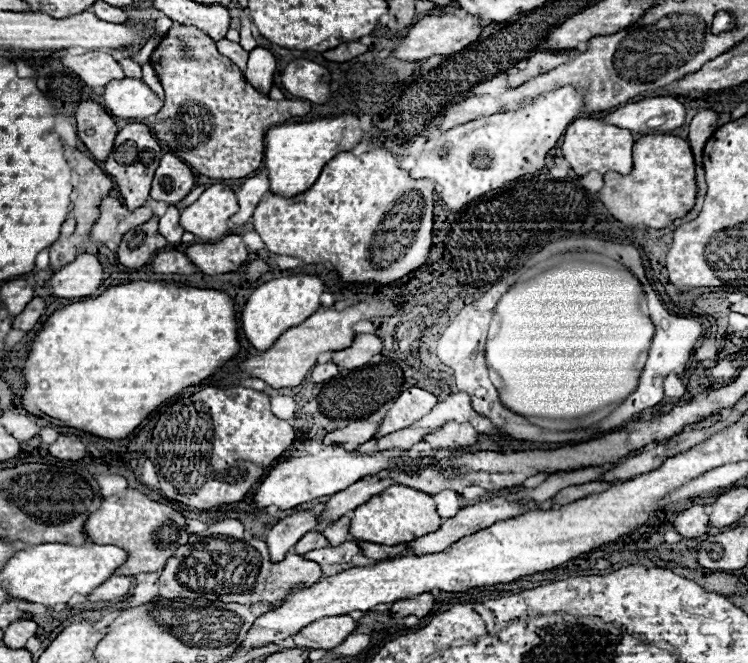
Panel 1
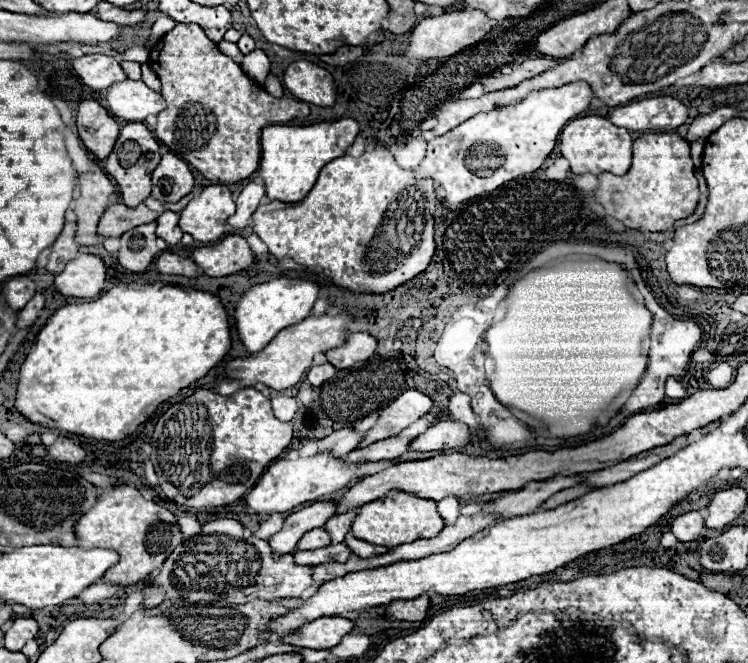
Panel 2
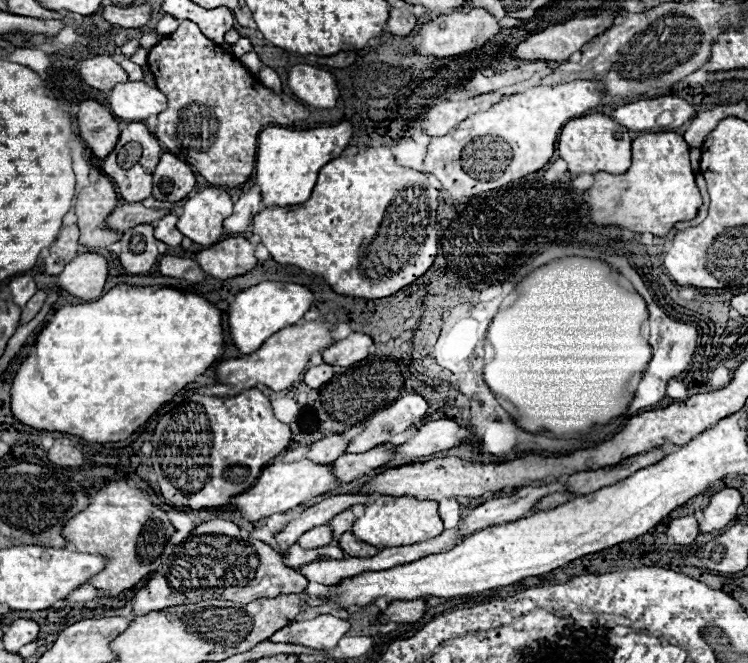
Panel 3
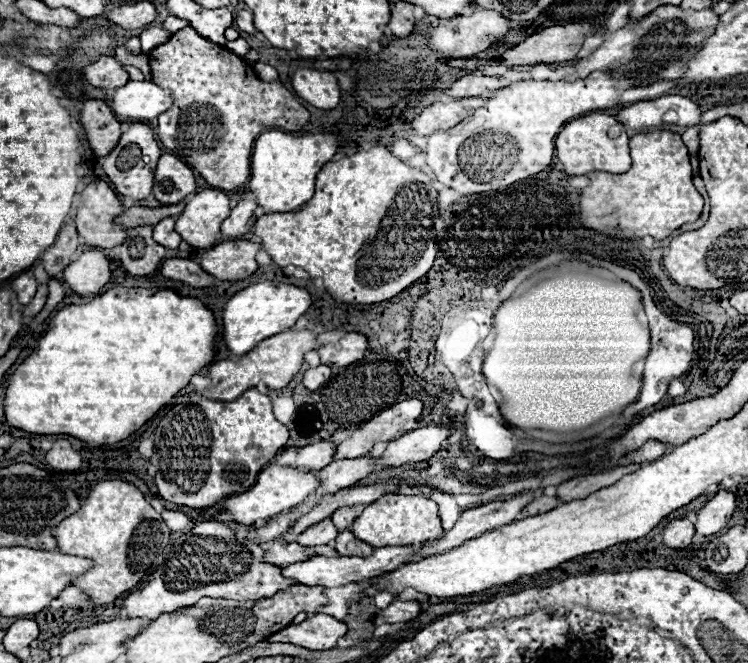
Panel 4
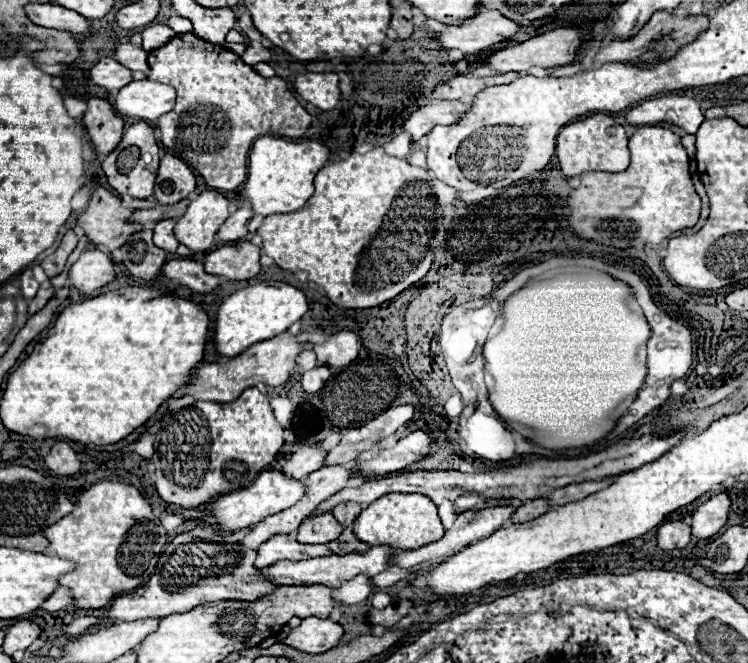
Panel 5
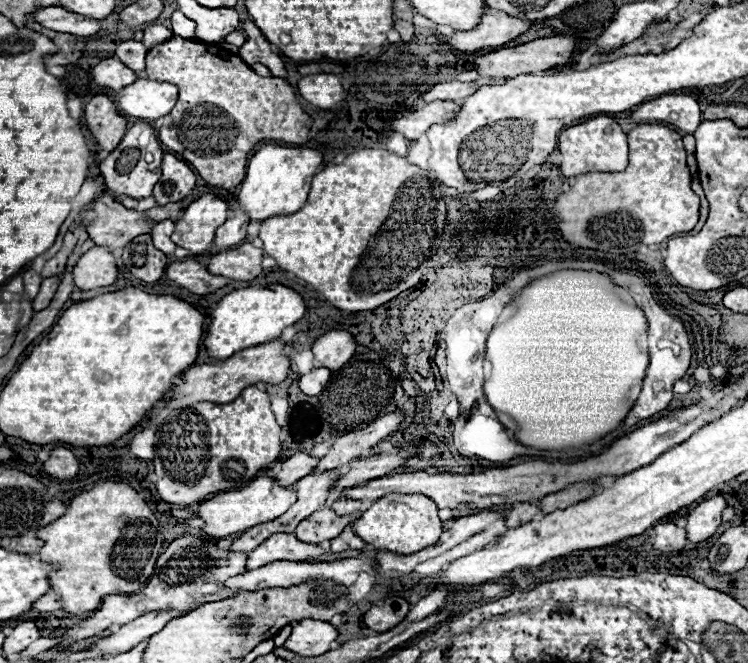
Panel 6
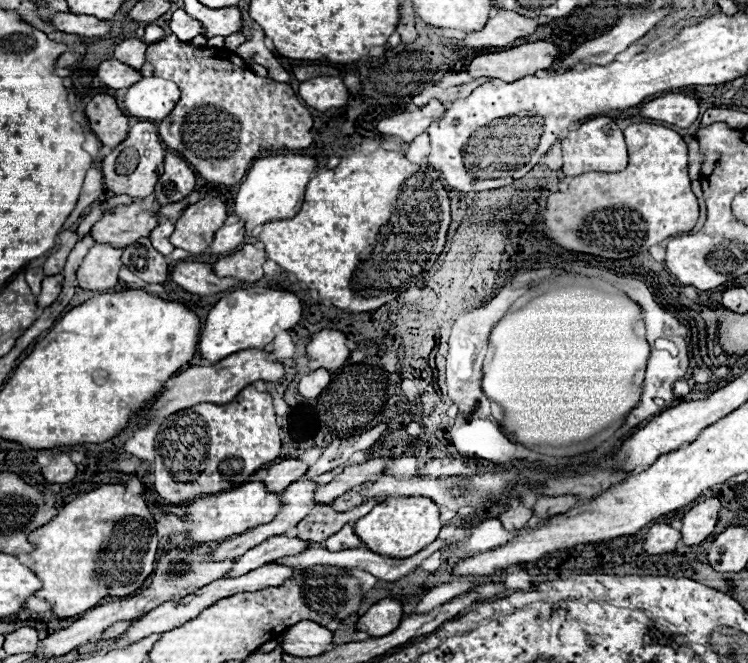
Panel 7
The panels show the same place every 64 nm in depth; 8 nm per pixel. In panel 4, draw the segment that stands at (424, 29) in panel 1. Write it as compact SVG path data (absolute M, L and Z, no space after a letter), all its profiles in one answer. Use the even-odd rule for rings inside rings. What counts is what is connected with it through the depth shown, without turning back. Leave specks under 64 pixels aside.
M474 10L470 16L454 16L448 20L440 20L440 24L436 28L430 28L428 32L428 48L434 52L442 52L442 54L452 54L452 52L460 52L460 56L472 56L476 52L486 50L492 42L496 42L500 36L504 36L508 32L508 20L502 18L498 12L494 10Z

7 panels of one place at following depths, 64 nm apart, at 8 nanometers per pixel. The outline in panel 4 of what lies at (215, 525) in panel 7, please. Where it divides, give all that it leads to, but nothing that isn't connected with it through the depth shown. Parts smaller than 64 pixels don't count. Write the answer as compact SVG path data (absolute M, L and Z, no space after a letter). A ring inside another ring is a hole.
M272 464L268 468L264 468L258 474L256 484L242 494L232 494L222 502L222 510L226 510L234 522L238 524L256 524L258 520L268 520L280 512L288 512L290 508L294 508L296 504L304 502L312 492L316 492L316 488L320 488L320 480L316 476L316 472L310 470L298 470L292 466L278 466Z

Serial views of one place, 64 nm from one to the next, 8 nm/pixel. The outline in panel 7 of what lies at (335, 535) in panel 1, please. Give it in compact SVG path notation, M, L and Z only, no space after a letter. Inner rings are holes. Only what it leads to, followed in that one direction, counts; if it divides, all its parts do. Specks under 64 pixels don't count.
M346 492L344 496L340 496L340 498L336 498L334 502L332 502L332 508L336 508L336 512L348 512L348 510L352 510L352 508L356 508L356 506L360 506L364 502L364 498L358 494L358 492Z

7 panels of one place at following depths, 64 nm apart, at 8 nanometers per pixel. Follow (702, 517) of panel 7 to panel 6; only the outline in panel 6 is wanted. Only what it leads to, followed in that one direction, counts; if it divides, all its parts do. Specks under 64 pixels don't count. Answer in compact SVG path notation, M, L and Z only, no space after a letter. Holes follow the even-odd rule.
M714 496L710 500L704 500L688 514L688 540L690 542L702 542L710 538L718 526L722 524L722 510L726 508L724 496Z

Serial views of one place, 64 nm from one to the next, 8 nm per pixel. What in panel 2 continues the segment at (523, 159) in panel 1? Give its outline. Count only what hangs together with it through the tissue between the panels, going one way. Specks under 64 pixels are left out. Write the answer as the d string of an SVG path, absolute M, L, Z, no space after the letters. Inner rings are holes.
M572 82L572 84L564 84L560 88L546 88L546 90L532 92L520 104L502 106L502 108L492 110L490 114L478 114L478 116L462 122L448 134L430 140L428 144L432 144L432 148L426 150L426 156L420 162L420 166L414 170L414 174L418 178L438 180L444 190L444 200L452 206L458 206L474 196L492 192L494 188L498 188L514 178L536 172L544 164L546 156L554 150L556 136L562 132L562 128L572 118L576 118L580 112L584 112L590 106L590 100L592 100L592 88L586 82Z

